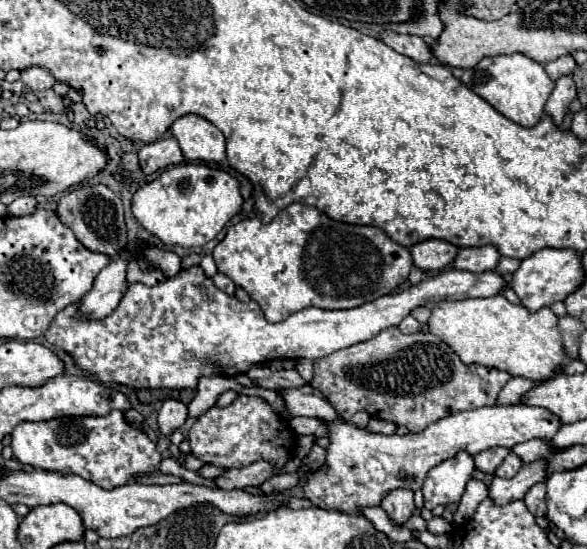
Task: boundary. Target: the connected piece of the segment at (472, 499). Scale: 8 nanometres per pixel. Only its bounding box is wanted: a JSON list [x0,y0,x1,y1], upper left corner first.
[453,481,489,525]

